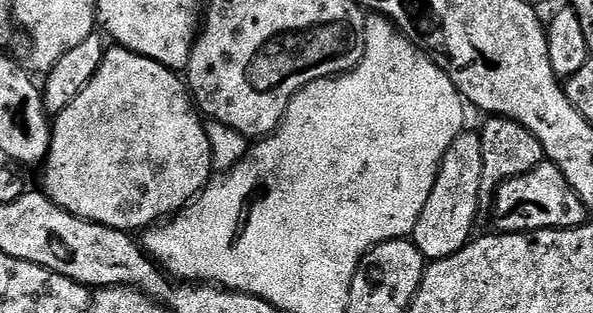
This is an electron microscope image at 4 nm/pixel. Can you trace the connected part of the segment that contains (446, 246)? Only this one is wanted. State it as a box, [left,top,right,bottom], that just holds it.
[411,132,483,262]

